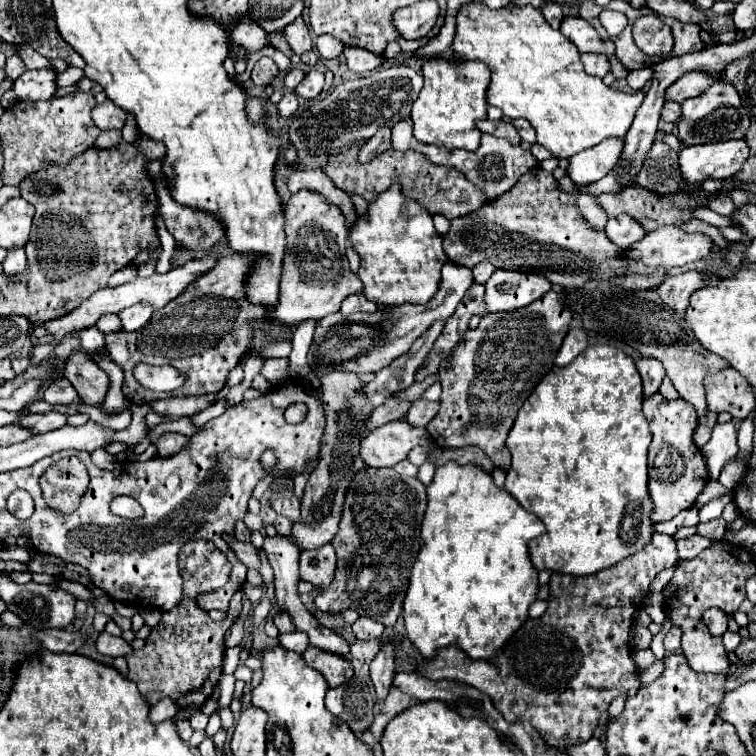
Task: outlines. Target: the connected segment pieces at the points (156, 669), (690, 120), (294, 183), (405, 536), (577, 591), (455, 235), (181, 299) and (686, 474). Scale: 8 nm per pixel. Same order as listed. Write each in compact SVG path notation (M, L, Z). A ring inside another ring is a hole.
M243 591L233 595L227 617L223 621L211 621L195 607L193 601L181 601L171 611L163 613L157 627L151 629L145 647L125 655L129 663L129 679L137 683L141 695L149 705L155 705L163 697L169 697L179 709L203 705L223 675L223 637L235 623L235 617L243 607Z
M715 83L703 95L685 99L681 103L681 117L679 117L679 139L685 147L699 145L699 143L717 143L729 139L743 139L749 129L749 115L741 105L737 89L729 83Z
M295 169L289 177L289 191L295 193L299 189L321 191L321 195L325 195L327 199L333 199L333 203L337 203L341 207L347 223L355 223L357 213L353 209L349 195L343 193L341 189L333 187L333 181L321 169Z
M363 467L357 471L345 493L339 531L331 541L337 551L335 579L331 587L317 593L317 609L339 613L349 607L361 617L375 619L385 627L395 625L403 607L411 567L419 553L425 507L425 485L419 479L401 477L395 469Z
M655 533L651 543L637 555L623 559L617 567L609 571L599 571L597 575L585 579L569 579L569 575L551 575L547 611L537 619L527 619L507 641L501 655L495 659L471 659L457 645L437 649L435 657L425 659L415 667L415 671L431 681L453 679L461 681L487 693L495 707L503 713L505 721L529 721L541 737L551 747L573 747L585 743L593 737L593 731L599 725L601 713L607 711L611 701L617 695L631 697L641 689L639 669L631 659L629 631L635 623L635 611L643 605L643 599L649 593L649 585L655 575L667 567L673 567L679 561L675 541L669 535Z
M541 167L527 171L511 191L487 201L485 209L485 217L465 217L463 231L451 227L447 233L445 253L453 263L475 267L481 261L491 261L497 269L543 275L551 285L567 289L583 287L595 279L615 279L615 285L623 289L655 289L669 273L663 267L653 269L645 263L621 259L627 249L611 243L605 229L593 229L581 215L573 195L559 191L555 177Z
M221 251L215 267L205 275L197 277L179 297L167 303L167 307L153 313L143 329L133 333L117 331L105 335L107 357L123 371L125 383L123 393L131 403L151 403L159 397L181 397L181 395L207 395L221 391L225 387L229 371L241 361L251 345L251 331L261 323L265 309L261 305L251 305L245 299L243 279L249 273L253 255L237 255L235 251ZM139 363L147 365L171 365L185 375L185 383L169 393L155 393L151 389L139 387L133 377L133 369Z
M659 393L643 401L643 415L649 421L653 441L649 445L649 495L655 503L653 521L669 521L677 513L691 509L697 495L709 481L705 459L697 445L693 443L693 433L697 427L697 413L691 403L677 399L667 401Z

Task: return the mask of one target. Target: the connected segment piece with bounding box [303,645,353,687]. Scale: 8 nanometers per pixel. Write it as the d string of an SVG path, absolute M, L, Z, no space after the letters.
M307 647L307 651L303 653L303 659L309 667L317 669L319 673L323 673L323 677L327 679L329 687L337 687L345 681L349 681L353 677L353 667L347 659L343 659L341 655L323 651L319 647Z

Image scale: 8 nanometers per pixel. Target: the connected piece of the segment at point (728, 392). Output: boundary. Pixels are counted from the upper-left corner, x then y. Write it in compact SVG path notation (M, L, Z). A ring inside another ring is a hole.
M719 371L715 375L707 375L705 381L705 395L707 395L707 409L721 413L727 411L733 415L733 419L745 419L753 405L755 395L749 383L737 375L737 371Z

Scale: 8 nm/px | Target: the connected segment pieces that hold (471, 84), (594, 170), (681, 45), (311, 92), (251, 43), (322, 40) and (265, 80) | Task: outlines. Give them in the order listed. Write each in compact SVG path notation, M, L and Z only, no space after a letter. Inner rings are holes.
M429 57L423 63L425 85L411 107L415 139L445 149L475 151L481 139L481 131L475 127L475 121L487 117L485 93L489 77L491 71L481 61L451 61L445 57Z
M607 139L589 151L581 151L569 159L567 175L573 183L585 187L599 179L603 179L617 163L617 155L621 153L623 139Z
M663 17L663 23L671 27L673 37L675 37L675 49L671 51L671 55L685 55L685 53L693 53L693 51L703 49L699 25L679 23L677 19L669 19L669 17Z
M315 69L309 71L307 77L303 79L303 83L295 91L297 91L299 97L303 97L307 101L315 99L323 91L323 73L321 71L315 71Z
M243 15L231 29L231 41L241 45L247 53L255 53L263 47L269 45L267 41L267 33L255 23L249 19L249 15Z
M333 35L317 37L317 51L325 59L337 59L343 53L343 49L345 49L345 45L337 43L337 39Z
M261 57L251 71L251 81L255 85L269 85L277 75L279 75L277 65L269 57Z

